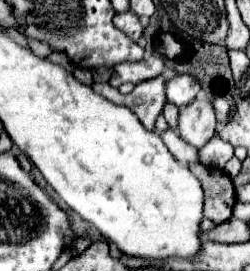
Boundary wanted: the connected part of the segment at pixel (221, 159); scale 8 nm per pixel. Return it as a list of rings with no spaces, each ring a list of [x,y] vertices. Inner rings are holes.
[[[213,138],[205,148],[199,150],[201,164],[213,166],[213,168],[223,168],[229,158],[233,158],[233,146],[221,138]]]

